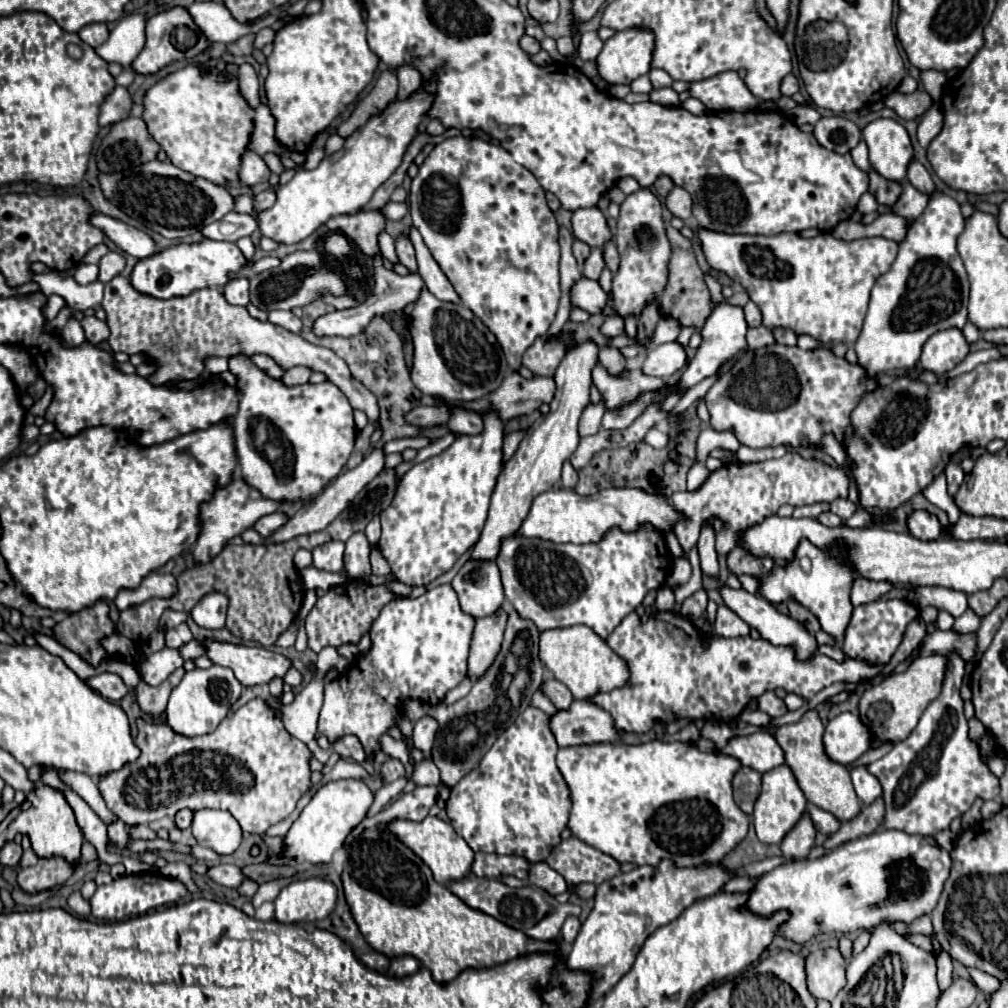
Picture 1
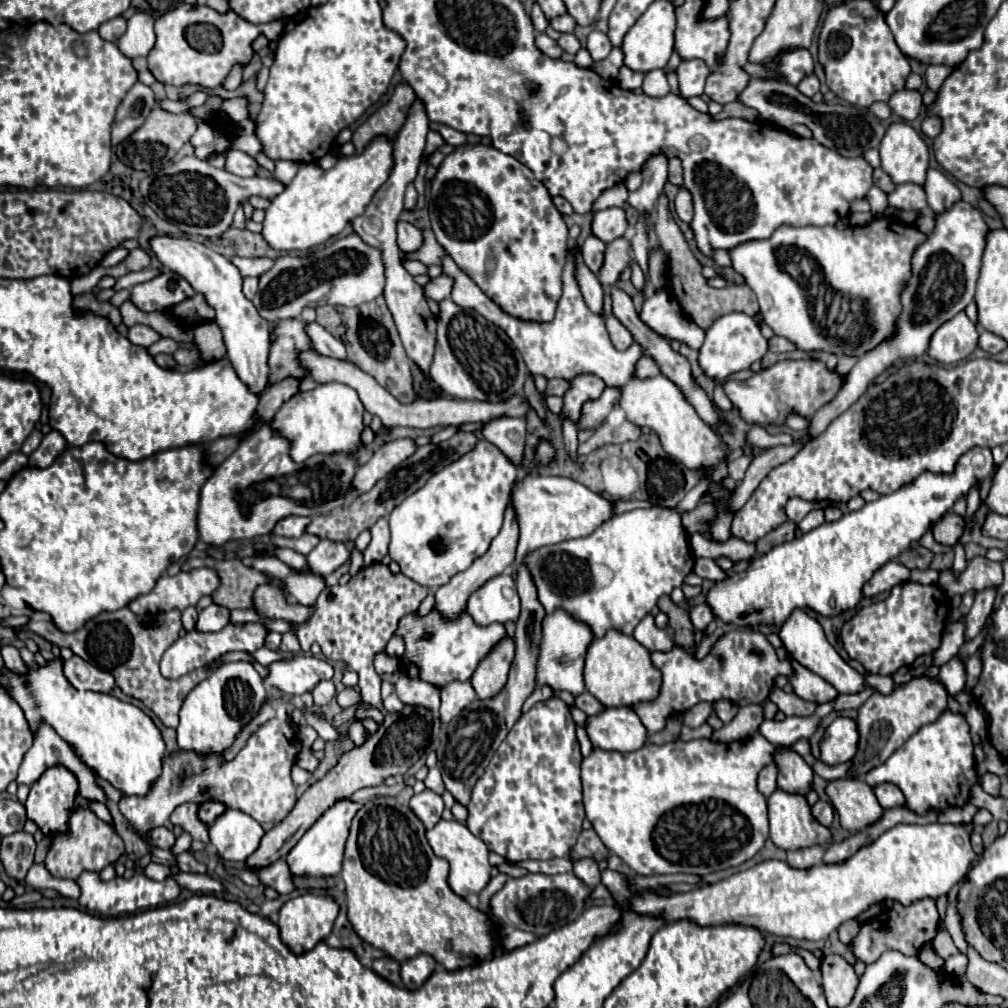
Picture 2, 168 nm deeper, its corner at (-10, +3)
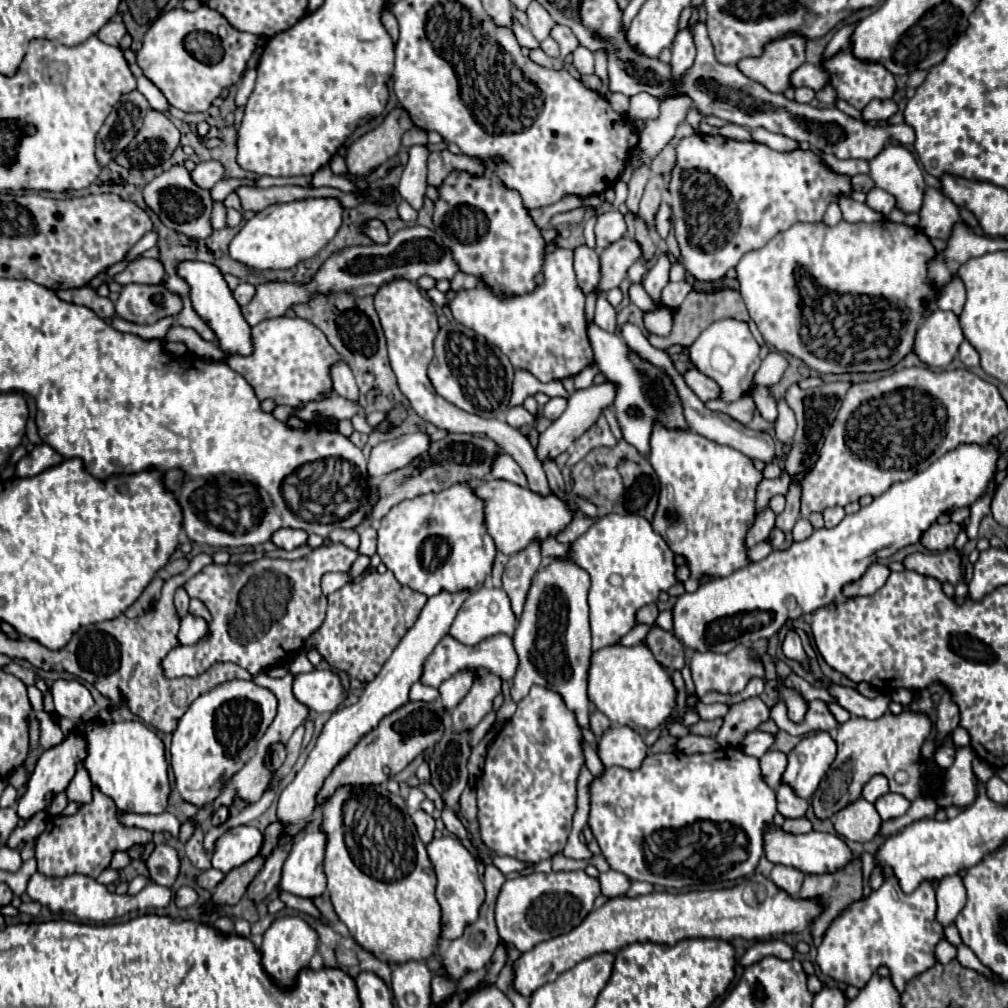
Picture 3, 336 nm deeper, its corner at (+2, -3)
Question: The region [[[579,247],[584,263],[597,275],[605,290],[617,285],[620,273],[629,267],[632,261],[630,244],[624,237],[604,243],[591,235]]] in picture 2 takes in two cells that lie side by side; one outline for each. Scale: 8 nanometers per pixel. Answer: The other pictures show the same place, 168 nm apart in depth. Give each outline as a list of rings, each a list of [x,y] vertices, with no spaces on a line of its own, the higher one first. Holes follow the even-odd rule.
[[[591,235],[586,238],[582,245],[579,245],[582,252],[582,259],[590,271],[598,275],[598,271],[603,264],[606,243]]]
[[[624,237],[606,243],[603,264],[597,275],[603,289],[608,290],[609,287],[617,285],[620,273],[629,267],[632,261],[630,251],[630,244]]]

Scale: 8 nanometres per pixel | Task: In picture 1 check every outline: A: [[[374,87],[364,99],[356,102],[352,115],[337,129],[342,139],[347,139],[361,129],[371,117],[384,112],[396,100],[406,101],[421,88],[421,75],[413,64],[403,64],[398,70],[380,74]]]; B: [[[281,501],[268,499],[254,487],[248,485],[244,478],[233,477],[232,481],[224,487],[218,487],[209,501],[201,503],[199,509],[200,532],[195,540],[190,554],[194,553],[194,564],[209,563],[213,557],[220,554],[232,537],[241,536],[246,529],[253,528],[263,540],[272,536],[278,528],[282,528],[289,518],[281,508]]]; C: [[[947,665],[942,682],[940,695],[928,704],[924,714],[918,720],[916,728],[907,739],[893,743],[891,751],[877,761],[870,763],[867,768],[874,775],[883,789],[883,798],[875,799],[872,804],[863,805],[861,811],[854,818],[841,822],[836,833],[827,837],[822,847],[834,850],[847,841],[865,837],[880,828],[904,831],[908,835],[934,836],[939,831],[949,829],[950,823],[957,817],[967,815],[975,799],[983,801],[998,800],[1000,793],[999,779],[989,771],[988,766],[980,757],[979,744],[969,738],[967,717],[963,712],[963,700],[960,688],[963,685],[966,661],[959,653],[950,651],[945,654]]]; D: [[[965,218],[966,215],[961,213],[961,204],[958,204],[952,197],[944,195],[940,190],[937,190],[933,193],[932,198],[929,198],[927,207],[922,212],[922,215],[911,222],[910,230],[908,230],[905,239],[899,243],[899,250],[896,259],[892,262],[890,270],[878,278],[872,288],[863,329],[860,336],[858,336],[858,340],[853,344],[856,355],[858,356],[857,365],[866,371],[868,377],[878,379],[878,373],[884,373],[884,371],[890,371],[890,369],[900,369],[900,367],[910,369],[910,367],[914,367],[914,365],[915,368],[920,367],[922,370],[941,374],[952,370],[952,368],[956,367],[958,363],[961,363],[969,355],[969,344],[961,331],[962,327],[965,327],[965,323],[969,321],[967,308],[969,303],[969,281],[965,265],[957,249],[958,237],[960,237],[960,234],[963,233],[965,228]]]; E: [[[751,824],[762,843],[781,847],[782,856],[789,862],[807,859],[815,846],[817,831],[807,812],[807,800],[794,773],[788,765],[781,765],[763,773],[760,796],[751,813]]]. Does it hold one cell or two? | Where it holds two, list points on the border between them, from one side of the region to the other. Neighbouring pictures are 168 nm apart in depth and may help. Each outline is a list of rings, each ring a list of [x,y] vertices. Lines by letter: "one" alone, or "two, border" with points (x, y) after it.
A: two, border (394, 71), (394, 76), (398, 81), (397, 99)
B: two, border (280, 510), (264, 514), (253, 525), (253, 528)
C: two, border (883, 798), (884, 813), (883, 827)
D: two, border (960, 330), (955, 326), (936, 330), (923, 343), (918, 366)
E: two, border (806, 812), (786, 833), (780, 841), (780, 845)

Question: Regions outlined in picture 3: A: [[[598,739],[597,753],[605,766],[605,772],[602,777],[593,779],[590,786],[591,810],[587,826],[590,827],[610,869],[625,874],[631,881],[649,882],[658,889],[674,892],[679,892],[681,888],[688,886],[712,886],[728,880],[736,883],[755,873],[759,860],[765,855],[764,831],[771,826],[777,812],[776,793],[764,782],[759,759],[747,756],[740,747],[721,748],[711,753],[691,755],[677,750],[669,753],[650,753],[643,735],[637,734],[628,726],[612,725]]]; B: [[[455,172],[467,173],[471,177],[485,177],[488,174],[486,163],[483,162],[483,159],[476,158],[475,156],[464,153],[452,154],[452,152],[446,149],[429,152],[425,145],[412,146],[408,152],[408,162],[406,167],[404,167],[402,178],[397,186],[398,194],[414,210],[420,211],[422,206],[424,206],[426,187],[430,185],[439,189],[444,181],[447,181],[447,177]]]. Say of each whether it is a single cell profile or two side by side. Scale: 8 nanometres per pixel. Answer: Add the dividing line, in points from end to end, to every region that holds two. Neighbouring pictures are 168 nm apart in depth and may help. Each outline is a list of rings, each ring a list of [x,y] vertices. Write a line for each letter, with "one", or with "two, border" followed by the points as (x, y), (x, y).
A: two, border (649, 752), (642, 765), (637, 769), (625, 769), (617, 765), (605, 768)
B: two, border (429, 152), (426, 159), (426, 181), (429, 184)

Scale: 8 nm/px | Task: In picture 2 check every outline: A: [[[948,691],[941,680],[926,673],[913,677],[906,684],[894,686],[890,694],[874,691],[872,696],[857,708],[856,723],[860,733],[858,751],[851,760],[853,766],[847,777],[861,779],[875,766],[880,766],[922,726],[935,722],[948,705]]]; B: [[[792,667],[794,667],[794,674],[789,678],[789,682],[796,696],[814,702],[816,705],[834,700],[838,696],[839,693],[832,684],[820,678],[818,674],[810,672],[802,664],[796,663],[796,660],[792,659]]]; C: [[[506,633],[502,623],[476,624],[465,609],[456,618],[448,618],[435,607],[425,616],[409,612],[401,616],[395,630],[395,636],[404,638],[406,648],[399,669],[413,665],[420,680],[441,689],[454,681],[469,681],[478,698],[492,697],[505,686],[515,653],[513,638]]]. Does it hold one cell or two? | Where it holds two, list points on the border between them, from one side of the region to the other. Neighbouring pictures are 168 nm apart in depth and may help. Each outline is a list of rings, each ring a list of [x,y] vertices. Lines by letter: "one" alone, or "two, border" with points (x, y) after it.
A: one
B: one
C: two, border (506, 635), (485, 654), (473, 670), (469, 681)

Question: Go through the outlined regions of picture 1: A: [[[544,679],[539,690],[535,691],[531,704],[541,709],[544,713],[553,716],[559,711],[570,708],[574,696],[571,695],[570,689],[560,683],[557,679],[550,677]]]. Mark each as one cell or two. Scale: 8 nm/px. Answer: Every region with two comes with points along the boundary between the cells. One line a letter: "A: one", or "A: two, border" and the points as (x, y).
A: two, border (540, 689), (549, 700), (559, 709)

